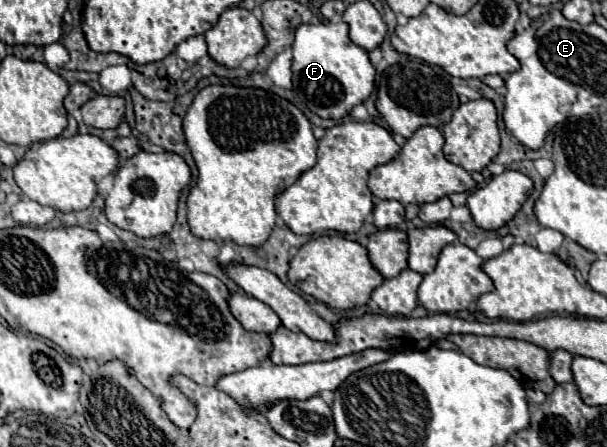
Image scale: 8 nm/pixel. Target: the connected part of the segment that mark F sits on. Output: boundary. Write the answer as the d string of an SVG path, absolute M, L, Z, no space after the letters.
M347 23L299 25L293 41L293 85L303 91L305 105L323 119L341 119L375 89L375 67L367 51L349 37Z

